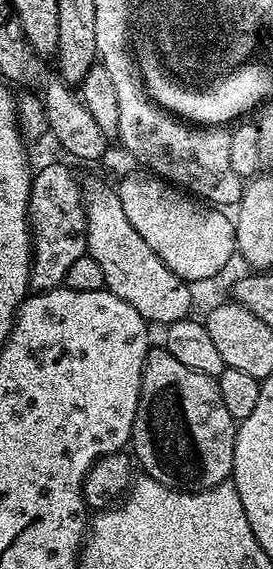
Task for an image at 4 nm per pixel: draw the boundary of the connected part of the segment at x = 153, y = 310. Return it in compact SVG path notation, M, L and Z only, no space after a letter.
M101 181L94 185L86 184L83 200L87 253L103 270L105 288L119 295L119 299L131 303L142 319L154 326L166 327L188 318L191 313L189 308L193 305L193 293L189 290L192 288L182 277L175 275L175 271L171 271L171 267L167 267L167 263L163 263L163 259L159 259L159 255L147 247L147 239L143 239L143 235L131 227L116 188Z

